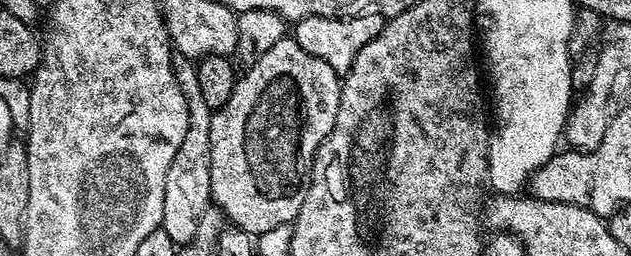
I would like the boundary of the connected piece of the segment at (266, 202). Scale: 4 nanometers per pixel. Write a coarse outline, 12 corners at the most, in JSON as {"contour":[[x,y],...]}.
{"contour":[[291,36],[211,120],[212,201],[290,225],[342,79]]}

